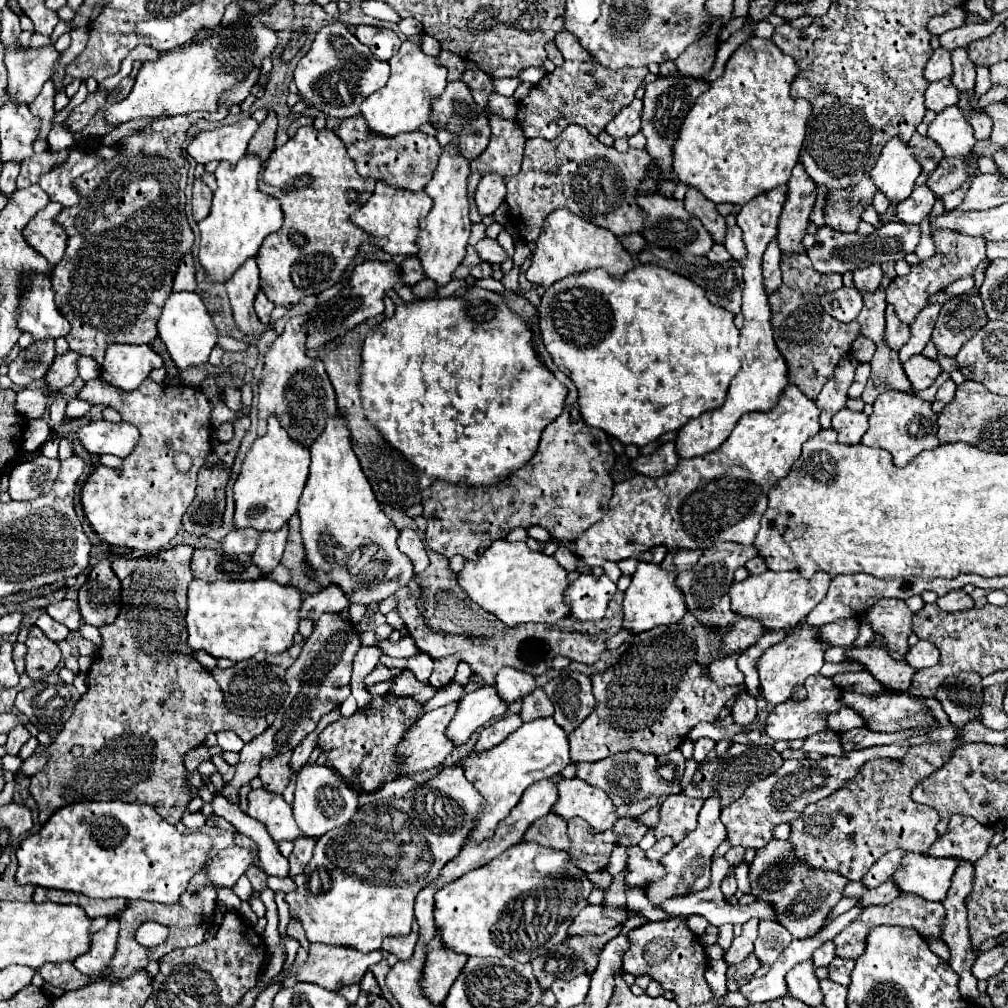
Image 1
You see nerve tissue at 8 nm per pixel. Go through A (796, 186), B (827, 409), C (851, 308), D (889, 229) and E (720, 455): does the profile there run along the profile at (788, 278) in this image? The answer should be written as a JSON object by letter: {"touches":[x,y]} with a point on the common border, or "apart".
{"A":{"touches":[795,254]},"B":{"touches":[832,374]},"C":{"touches":[827,311]},"D":{"touches":[820,271]},"E":{"touches":[802,391]}}

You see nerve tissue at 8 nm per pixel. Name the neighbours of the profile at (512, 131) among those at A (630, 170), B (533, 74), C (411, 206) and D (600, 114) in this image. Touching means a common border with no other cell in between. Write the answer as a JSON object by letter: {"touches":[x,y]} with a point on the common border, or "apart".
{"A":{"touches":[522,161]},"B":"apart","C":"apart","D":{"touches":[521,129]}}

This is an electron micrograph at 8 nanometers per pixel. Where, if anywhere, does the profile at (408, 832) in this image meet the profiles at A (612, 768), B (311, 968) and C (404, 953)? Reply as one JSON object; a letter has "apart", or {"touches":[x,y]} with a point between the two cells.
{"A":"apart","B":{"touches":[346,946]},"C":{"touches":[395,935]}}

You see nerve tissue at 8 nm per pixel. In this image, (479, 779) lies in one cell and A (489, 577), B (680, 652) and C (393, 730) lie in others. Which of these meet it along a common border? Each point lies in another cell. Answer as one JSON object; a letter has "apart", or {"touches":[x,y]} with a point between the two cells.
{"A":"apart","B":{"touches":[568,749]},"C":"apart"}

